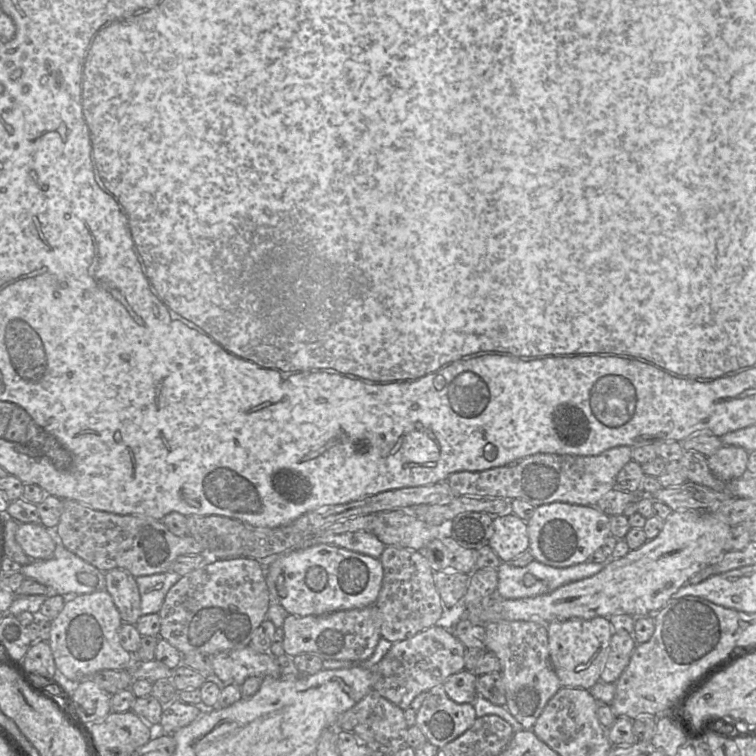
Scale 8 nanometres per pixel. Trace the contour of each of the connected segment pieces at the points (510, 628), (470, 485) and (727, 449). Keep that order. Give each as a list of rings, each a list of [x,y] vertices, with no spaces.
[[[496,621],[485,626],[485,647],[494,653],[501,663],[501,678],[506,694],[506,708],[523,726],[531,730],[548,701],[562,688],[560,680],[552,666],[548,645],[548,625],[531,621]]]
[[[617,446],[594,456],[539,453],[501,467],[455,472],[443,482],[456,495],[521,499],[535,508],[553,502],[596,506],[606,493],[614,489],[619,471],[632,460],[632,449],[628,446]]]
[[[723,445],[707,458],[712,473],[729,482],[747,475],[749,452],[739,446]]]

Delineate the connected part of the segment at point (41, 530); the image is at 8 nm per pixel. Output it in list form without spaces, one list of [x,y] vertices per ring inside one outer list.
[[[41,523],[19,524],[15,539],[28,557],[34,560],[51,559],[56,546],[52,531]]]

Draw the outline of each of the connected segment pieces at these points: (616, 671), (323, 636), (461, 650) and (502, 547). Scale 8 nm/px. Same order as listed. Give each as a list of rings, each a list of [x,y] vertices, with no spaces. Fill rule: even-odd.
[[[625,630],[614,632],[609,646],[600,680],[614,684],[630,662],[631,655],[637,645],[633,634]]]
[[[375,605],[305,617],[288,614],[282,626],[284,654],[295,657],[313,653],[323,660],[364,661],[371,657],[381,639],[380,628],[381,614]]]
[[[434,625],[410,638],[394,642],[373,668],[373,690],[405,710],[419,694],[443,685],[450,675],[465,669],[465,650],[466,647],[453,632],[441,625]]]
[[[508,511],[494,516],[494,533],[489,546],[504,563],[509,563],[529,550],[527,523]]]

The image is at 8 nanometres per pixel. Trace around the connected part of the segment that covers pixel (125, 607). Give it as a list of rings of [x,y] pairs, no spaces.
[[[124,569],[105,572],[106,591],[111,595],[123,623],[136,624],[141,613],[140,593],[135,577]]]

